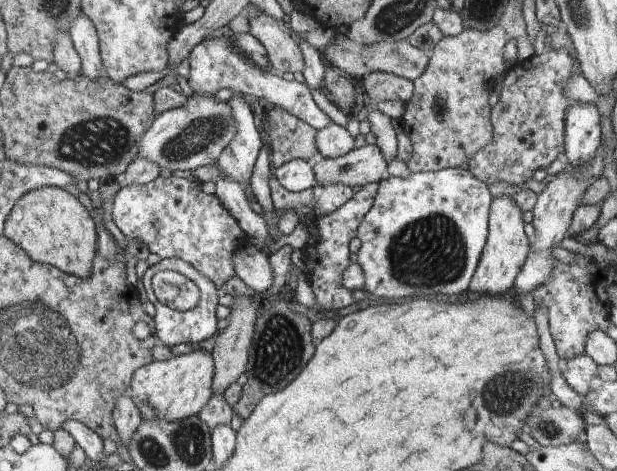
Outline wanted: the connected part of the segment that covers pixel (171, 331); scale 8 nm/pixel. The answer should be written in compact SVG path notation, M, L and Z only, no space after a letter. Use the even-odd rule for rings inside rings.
M178 258L163 259L157 265L149 267L145 272L143 277L143 286L145 286L145 300L151 302L157 313L155 314L155 332L157 340L164 344L166 347L174 347L180 344L195 344L201 343L209 339L219 331L217 329L217 323L219 319L217 318L217 301L219 301L219 295L217 295L217 288L205 275L201 275L195 267L191 267L186 260L181 260ZM170 270L191 279L201 293L201 299L199 303L193 307L190 311L181 312L178 310L170 309L165 305L159 303L151 291L151 277L154 277L159 271Z

